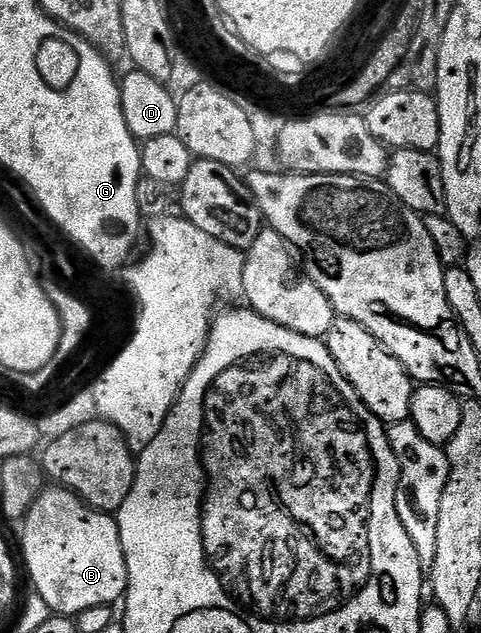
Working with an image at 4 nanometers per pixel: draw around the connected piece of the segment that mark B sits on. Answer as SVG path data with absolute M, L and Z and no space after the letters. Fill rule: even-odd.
M50 489L54 490L42 490L22 526L26 527L20 558L25 572L30 573L33 593L44 600L47 611L58 616L77 616L88 608L121 603L126 597L128 568L117 521L87 506L71 490Z

